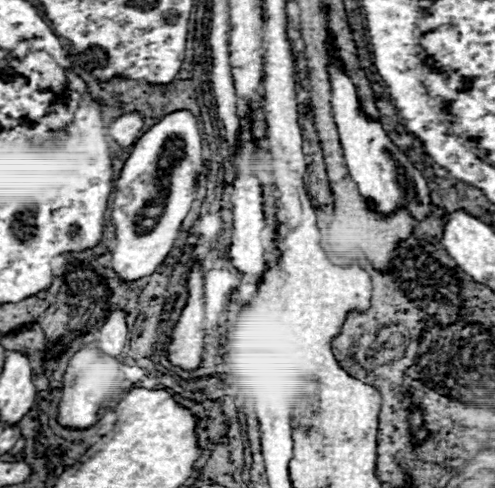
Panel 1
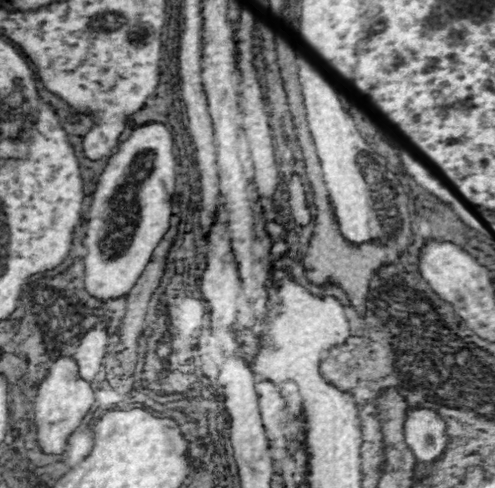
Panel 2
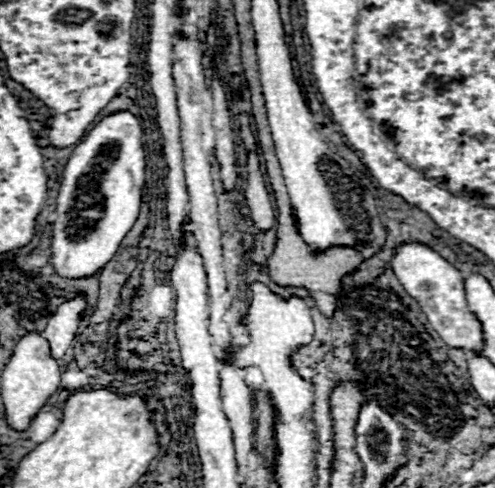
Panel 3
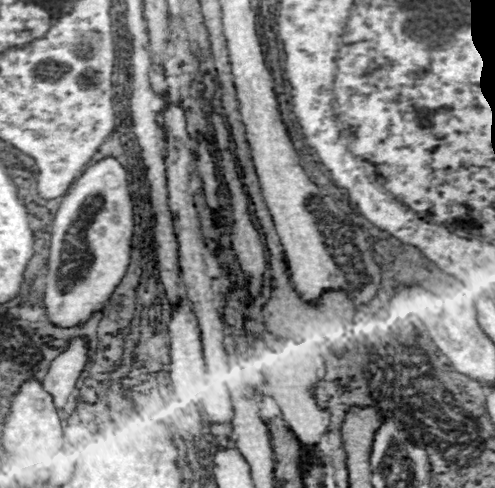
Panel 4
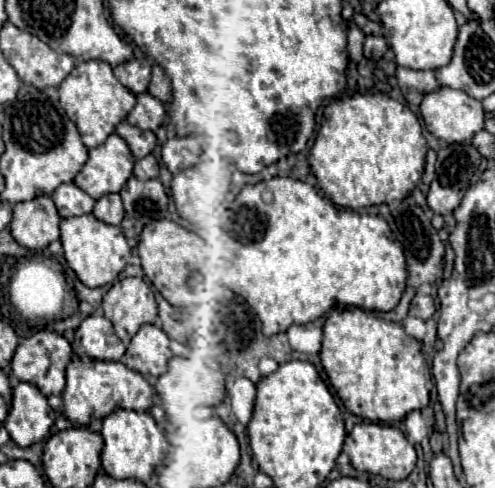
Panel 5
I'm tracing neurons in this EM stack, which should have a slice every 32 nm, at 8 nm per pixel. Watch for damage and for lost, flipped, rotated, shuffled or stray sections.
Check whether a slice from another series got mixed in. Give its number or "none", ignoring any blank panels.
5

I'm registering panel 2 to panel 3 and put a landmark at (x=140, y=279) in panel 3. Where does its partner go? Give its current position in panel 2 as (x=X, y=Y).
(x=171, y=294)

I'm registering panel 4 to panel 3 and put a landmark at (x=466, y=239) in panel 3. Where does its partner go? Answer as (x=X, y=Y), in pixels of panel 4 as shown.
(x=459, y=273)

